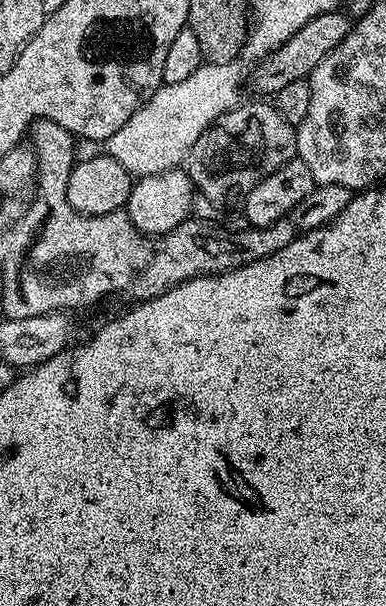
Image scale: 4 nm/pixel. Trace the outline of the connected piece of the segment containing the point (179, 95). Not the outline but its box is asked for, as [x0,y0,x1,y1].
[104,63,242,178]

